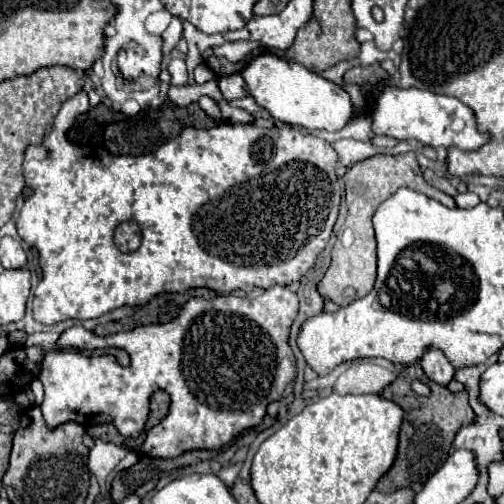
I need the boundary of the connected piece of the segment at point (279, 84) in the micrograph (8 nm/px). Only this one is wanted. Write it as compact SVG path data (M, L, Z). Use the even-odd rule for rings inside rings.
M262 54L244 68L242 76L246 80L248 94L280 122L336 132L354 118L350 94L342 86L322 78L316 72L310 72L298 62L284 60L274 54Z

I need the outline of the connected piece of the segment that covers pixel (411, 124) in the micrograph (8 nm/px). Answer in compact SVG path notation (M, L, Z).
M386 86L376 98L372 118L372 128L376 134L386 134L398 140L420 140L422 144L428 144L432 148L454 146L464 152L472 152L490 142L490 134L478 130L476 116L470 106L466 106L462 100L454 96L442 96L428 90L400 90L394 86Z

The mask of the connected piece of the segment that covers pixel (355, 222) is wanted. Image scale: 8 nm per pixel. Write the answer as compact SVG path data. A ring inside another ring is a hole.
M406 152L398 156L372 156L368 160L362 160L360 164L354 164L344 174L346 182L346 204L348 204L348 216L344 222L344 230L338 236L334 248L332 248L332 264L320 282L320 294L340 306L348 306L352 300L366 296L376 282L376 240L374 240L374 228L372 228L372 216L376 208L392 196L400 186L418 190L426 196L432 196L434 200L440 200L444 206L454 208L456 202L452 196L440 192L438 188L430 186L422 178L422 170L418 166L416 154Z

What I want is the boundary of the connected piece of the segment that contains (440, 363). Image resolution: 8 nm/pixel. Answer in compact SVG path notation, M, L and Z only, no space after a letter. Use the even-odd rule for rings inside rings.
M436 348L428 350L422 356L422 368L430 380L434 380L436 384L442 384L442 386L446 386L454 378L454 372L456 372L456 368L450 364L450 360L444 356L444 352L436 350Z

